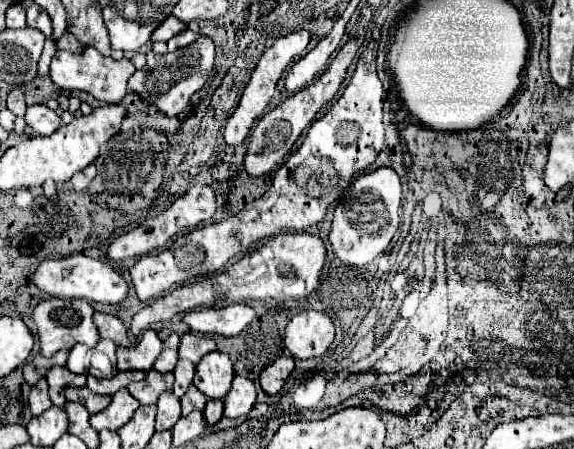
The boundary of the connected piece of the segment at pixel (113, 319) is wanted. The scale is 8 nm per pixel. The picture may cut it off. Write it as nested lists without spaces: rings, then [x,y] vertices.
[[[95,312],[93,314],[93,322],[95,322],[101,338],[109,338],[117,346],[131,346],[131,338],[127,334],[127,328],[123,326],[123,322],[117,316]]]

